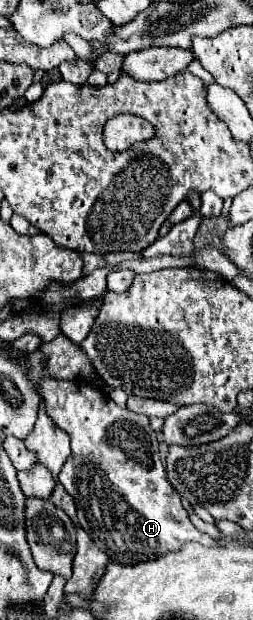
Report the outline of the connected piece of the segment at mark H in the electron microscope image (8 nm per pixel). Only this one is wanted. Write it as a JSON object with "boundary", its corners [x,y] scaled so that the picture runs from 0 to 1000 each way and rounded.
{"boundary":[[[170,608],[154,615],[154,637],[178,647],[178,666],[202,679],[249,692],[281,708],[281,734],[233,763],[233,779],[289,798],[304,815],[304,837],[320,850],[360,863],[375,879],[455,908],[549,908],[613,902],[660,889],[715,885],[739,873],[779,873],[818,882],[858,882],[866,873],[794,860],[747,837],[747,827],[715,815],[715,802],[652,769],[652,753],[628,740],[621,702],[589,685],[589,673],[470,656],[399,624],[304,611],[233,615]]]}

